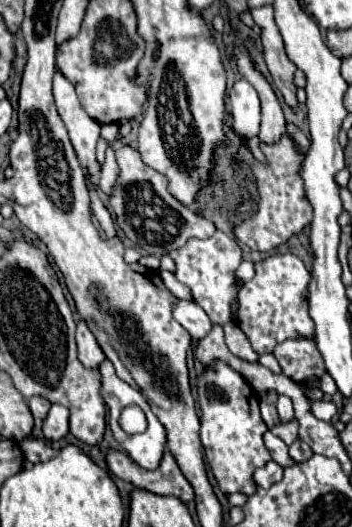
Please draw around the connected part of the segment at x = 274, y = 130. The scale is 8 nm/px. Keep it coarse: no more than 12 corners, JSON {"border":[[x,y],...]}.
{"border":[[235,45],[239,73],[261,99],[263,143],[275,143],[285,133],[281,103],[255,69],[245,47]]}

